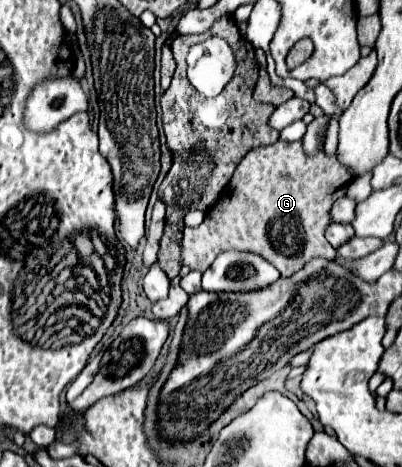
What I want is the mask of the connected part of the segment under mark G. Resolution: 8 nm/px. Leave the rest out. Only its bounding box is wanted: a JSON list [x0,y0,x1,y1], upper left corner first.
[182,140,350,276]

